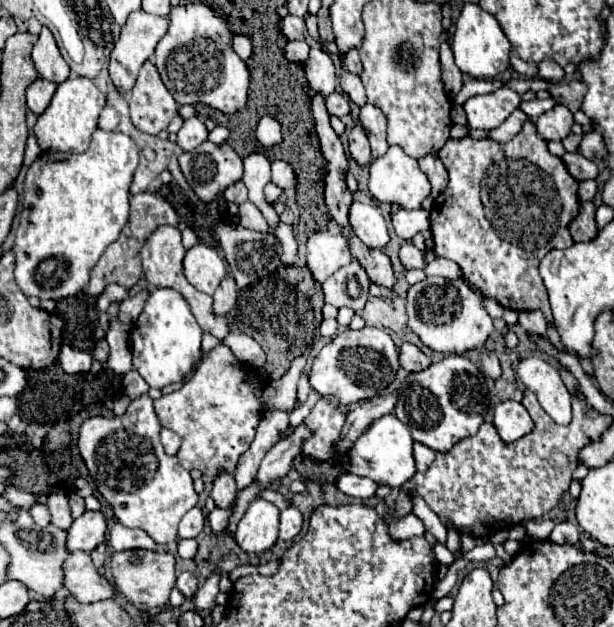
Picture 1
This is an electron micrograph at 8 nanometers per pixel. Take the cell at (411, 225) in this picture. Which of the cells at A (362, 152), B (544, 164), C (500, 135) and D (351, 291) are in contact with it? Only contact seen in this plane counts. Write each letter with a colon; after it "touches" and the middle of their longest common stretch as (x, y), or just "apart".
A: apart
B: touches (429, 220)
C: apart
D: apart

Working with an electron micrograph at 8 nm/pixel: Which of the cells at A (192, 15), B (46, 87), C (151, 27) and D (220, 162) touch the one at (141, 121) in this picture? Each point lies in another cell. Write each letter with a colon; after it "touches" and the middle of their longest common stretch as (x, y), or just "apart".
A: touches (163, 83)
B: apart
C: touches (137, 75)
D: apart

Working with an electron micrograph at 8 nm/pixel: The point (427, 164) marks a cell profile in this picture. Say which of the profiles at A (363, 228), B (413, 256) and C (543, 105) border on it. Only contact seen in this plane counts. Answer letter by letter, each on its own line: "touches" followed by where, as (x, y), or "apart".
A: apart
B: apart
C: apart

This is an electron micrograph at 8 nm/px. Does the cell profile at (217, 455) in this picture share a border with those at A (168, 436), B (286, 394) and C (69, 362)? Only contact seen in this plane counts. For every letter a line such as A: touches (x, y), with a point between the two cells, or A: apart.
A: touches (178, 435)
B: touches (261, 397)
C: apart

